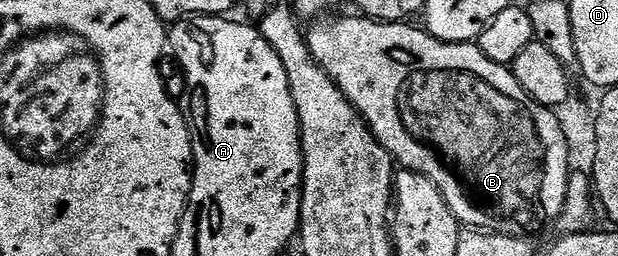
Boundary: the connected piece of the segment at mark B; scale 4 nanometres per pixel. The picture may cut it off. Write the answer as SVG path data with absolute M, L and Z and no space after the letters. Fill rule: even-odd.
M324 16L311 23L307 27L306 37L312 58L338 84L338 88L350 100L350 104L364 118L364 123L372 130L373 136L380 141L382 148L392 155L393 159L403 169L413 170L416 174L426 176L442 192L442 200L454 212L456 219L465 227L483 230L494 234L507 234L521 240L527 239L527 234L536 234L544 230L548 225L559 219L562 208L566 204L566 192L568 191L568 175L570 173L567 164L567 140L563 135L557 118L557 111L547 106L539 106L528 93L518 84L509 67L490 60L480 50L479 45L471 42L443 42L429 34L427 30L419 25L408 26L407 21L403 22L378 22L375 18L332 18Z

